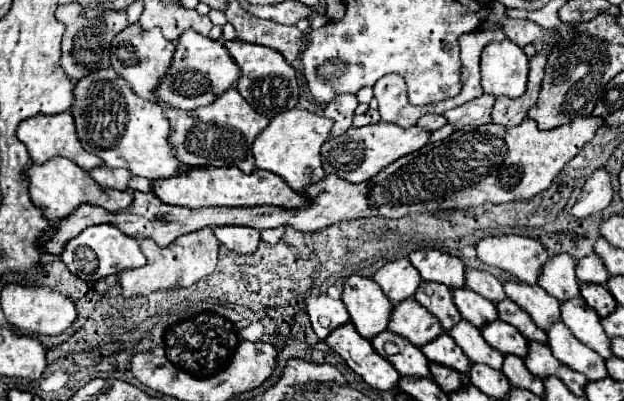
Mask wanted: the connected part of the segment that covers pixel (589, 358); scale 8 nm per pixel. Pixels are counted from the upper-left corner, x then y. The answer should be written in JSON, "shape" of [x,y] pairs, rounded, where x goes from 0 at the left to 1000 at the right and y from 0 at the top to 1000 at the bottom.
{"shape":[[[901,800],[881,810],[875,835],[885,880],[913,920],[936,930],[942,950],[958,950],[974,935],[968,920],[968,895],[952,870],[926,850]]]}

